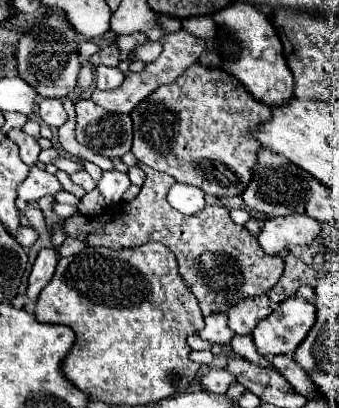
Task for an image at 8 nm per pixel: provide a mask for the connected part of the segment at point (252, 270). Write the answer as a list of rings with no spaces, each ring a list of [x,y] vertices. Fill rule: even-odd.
[[[138,162],[138,167],[146,173],[146,182],[140,194],[132,202],[110,206],[94,218],[74,214],[62,220],[52,212],[54,196],[40,198],[38,204],[46,216],[48,230],[52,232],[54,222],[64,222],[68,236],[84,240],[88,246],[106,246],[110,250],[134,248],[152,240],[162,242],[176,254],[180,276],[188,282],[190,290],[198,298],[204,316],[212,312],[226,312],[230,306],[244,298],[266,294],[278,282],[284,272],[284,260],[280,256],[264,254],[264,250],[258,246],[256,236],[250,234],[246,226],[232,222],[228,208],[206,206],[200,214],[182,214],[174,210],[166,200],[172,186],[172,176],[156,172],[142,162]],[[204,252],[210,252],[218,258],[200,258]]]

